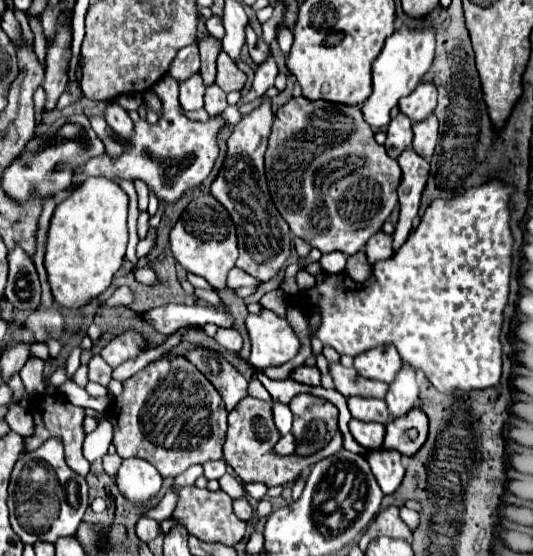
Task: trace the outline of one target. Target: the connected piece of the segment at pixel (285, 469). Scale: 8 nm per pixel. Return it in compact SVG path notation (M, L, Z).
M245 397L237 403L237 407L229 413L229 429L227 429L227 445L223 447L223 459L237 471L237 475L241 477L241 481L245 483L253 483L253 481L261 481L267 487L273 485L287 485L293 483L309 465L313 465L315 461L319 461L325 455L333 455L343 447L343 433L337 431L333 441L321 451L315 453L313 457L301 459L301 457L273 457L273 445L279 441L279 433L277 427L273 425L273 417L271 417L271 403L259 401L255 397Z

